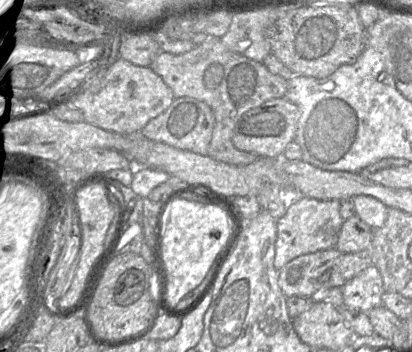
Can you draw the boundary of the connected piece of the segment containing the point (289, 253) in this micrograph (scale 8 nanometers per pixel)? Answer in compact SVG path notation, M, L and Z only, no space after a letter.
M302 197L292 203L287 209L285 215L277 220L277 240L275 243L274 266L280 270L288 262L298 256L315 253L331 248L335 248L339 239L339 234L344 223L340 214L341 200L319 200L309 197Z

